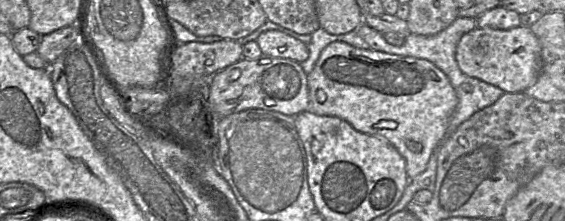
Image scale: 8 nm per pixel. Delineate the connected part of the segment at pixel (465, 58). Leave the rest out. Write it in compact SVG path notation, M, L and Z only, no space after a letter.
M521 25L508 30L477 27L461 37L455 57L464 74L492 84L505 93L524 92L537 82L542 70L541 44L529 27Z

